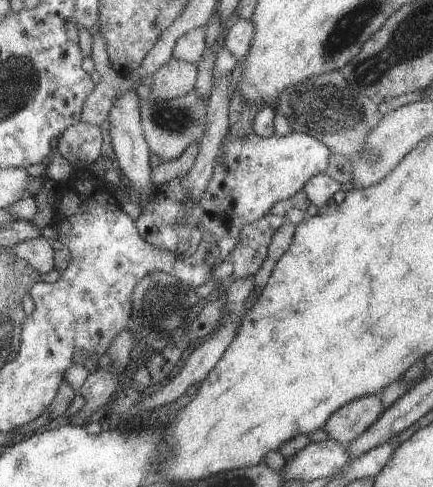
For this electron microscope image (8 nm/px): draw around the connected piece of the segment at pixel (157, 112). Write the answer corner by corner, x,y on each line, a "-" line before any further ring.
195,88
172,100
139,99
142,130
150,152
170,161
179,158
190,144
200,144
205,133
209,100
201,97

